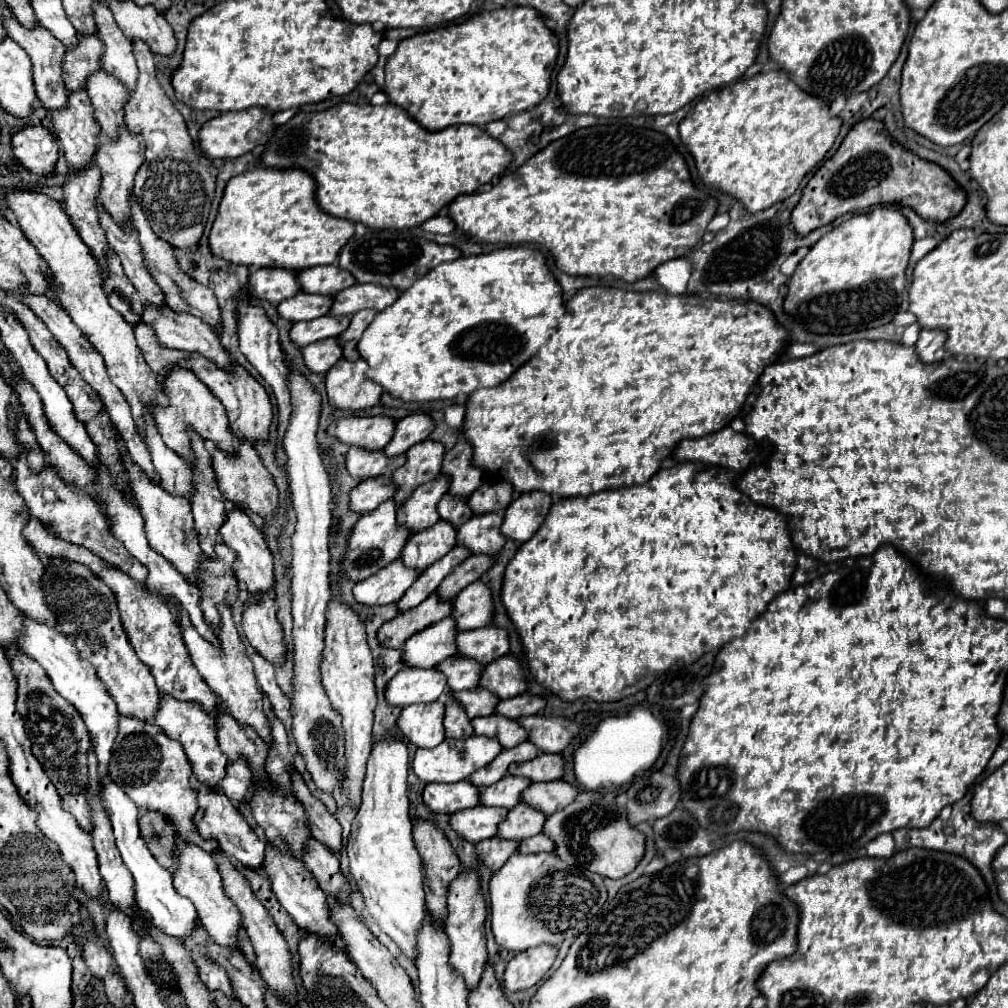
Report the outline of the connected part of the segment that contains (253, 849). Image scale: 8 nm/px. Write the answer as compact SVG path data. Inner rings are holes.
M200 782L196 784L196 794L198 794L198 812L194 814L194 826L202 838L214 838L230 858L238 860L244 866L250 868L260 868L264 860L264 848L266 842L260 842L256 832L248 826L244 816L238 812L238 808L222 794L216 790L210 790L210 786L202 786Z

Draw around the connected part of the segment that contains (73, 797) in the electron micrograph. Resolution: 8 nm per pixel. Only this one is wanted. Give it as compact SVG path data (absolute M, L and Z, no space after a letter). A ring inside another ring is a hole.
M62 794L62 808L68 810L76 822L80 824L80 828L84 830L92 830L92 822L90 822L90 810L88 810L88 804L86 804L86 798L80 796L80 794Z

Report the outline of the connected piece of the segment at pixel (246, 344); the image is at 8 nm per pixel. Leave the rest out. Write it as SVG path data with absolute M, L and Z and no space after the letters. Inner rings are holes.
M242 292L242 304L238 306L238 336L240 336L240 350L242 354L248 358L248 362L260 372L260 376L266 380L266 384L272 388L272 394L276 398L278 404L278 440L276 440L276 464L282 470L282 474L286 474L286 452L284 452L284 432L286 426L290 422L290 414L292 414L292 402L290 402L290 386L288 386L288 366L284 362L284 352L278 344L278 328L266 318L264 310L258 306L248 306L248 296L246 292Z

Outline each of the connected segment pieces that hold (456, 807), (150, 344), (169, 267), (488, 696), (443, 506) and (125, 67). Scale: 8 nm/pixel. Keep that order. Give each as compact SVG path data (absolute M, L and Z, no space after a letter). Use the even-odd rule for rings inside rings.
M468 780L454 784L426 784L422 800L430 812L454 814L478 804L478 788Z
M138 322L134 326L134 334L136 334L136 340L138 340L138 348L140 352L144 354L148 366L162 378L166 374L166 370L172 366L172 364L180 364L184 358L186 358L186 352L180 352L180 350L170 350L170 348L164 348L158 344L158 340L154 338L154 332L144 324L144 322Z
M136 198L130 200L130 214L132 214L134 228L138 230L138 240L140 240L140 246L142 246L142 258L146 262L146 268L148 268L150 276L154 278L154 282L162 288L164 298L170 304L170 308L174 308L178 312L188 312L192 316L198 316L200 320L204 320L206 324L210 324L212 328L216 328L220 324L220 308L218 308L218 302L214 298L214 292L210 288L206 288L206 286L200 286L198 282L194 282L192 278L188 278L186 274L182 274L178 270L176 258L174 258L168 242L162 240L162 238L158 238L150 230L150 224L146 222L146 216L142 214L142 208L138 206Z
M474 688L474 690L462 690L462 692L454 692L452 694L456 698L456 702L460 706L464 706L466 716L468 718L476 718L476 716L490 716L494 712L494 706L498 702L498 698L482 688Z
M446 494L438 502L438 514L440 514L440 520L446 520L454 528L462 526L462 522L466 522L466 520L472 518L472 512L466 506L466 500L458 498L458 496L450 496L450 494Z
M94 2L94 22L98 28L96 36L104 42L104 54L100 58L102 68L112 72L120 78L120 82L132 88L138 78L136 60L132 56L132 42L122 34L106 4Z

